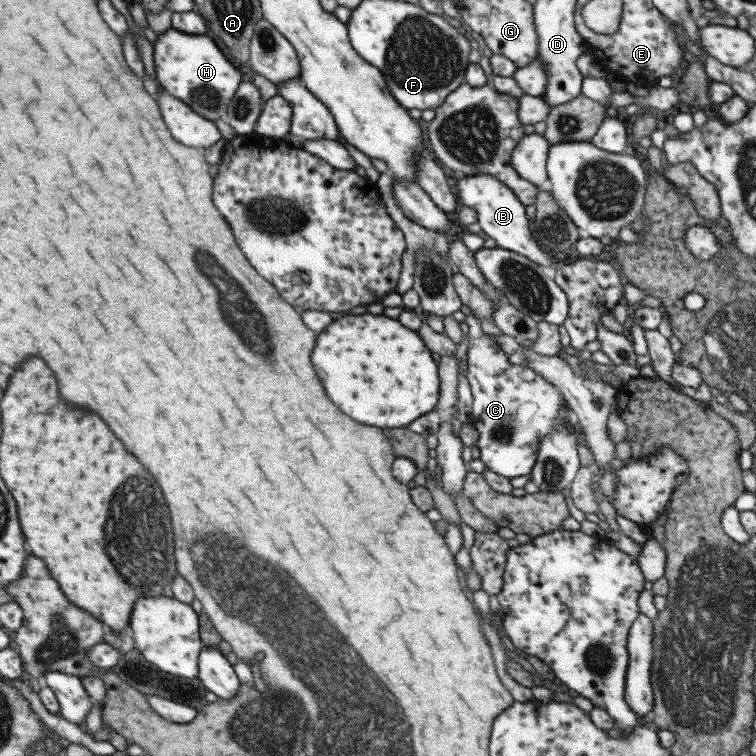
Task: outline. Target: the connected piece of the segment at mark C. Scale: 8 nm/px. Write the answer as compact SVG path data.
M465 316L468 325L468 349L466 352L466 379L472 394L472 407L469 422L478 432L476 446L479 450L479 459L491 472L511 479L515 476L527 476L533 468L540 440L546 434L554 431L569 421L569 408L560 395L560 392L550 382L547 382L539 373L531 370L526 364L511 365L506 354L498 344L487 334L481 331L479 320Z

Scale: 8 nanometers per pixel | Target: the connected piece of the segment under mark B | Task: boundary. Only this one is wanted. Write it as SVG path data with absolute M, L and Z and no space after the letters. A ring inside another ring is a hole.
M465 176L459 179L452 178L451 182L459 204L476 212L477 226L481 228L484 238L492 238L497 247L527 257L544 268L554 265L550 259L553 257L543 253L531 237L527 227L525 206L509 188L499 180L495 180L493 176Z

